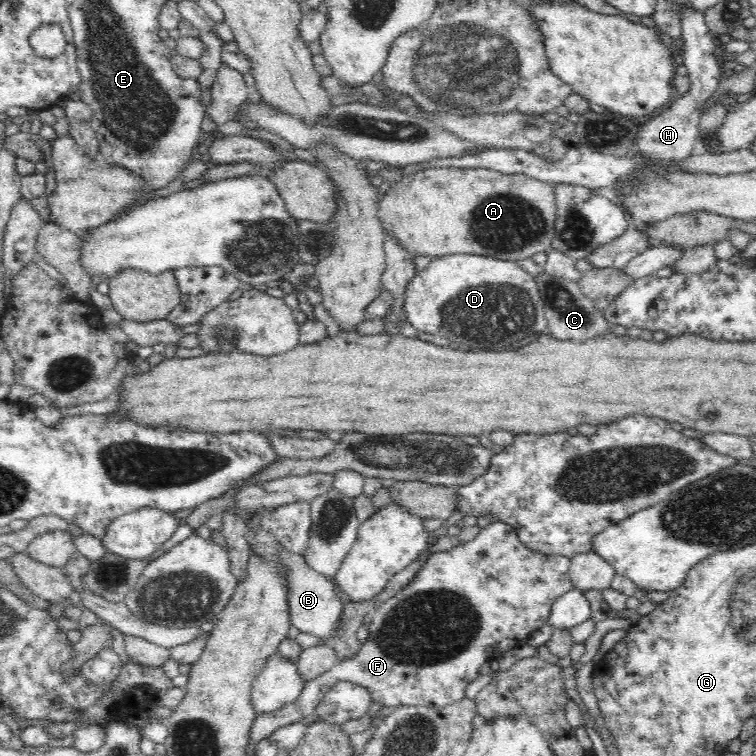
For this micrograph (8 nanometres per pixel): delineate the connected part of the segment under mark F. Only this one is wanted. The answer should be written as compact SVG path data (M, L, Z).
M504 522L486 526L474 540L448 552L436 552L408 587L372 612L369 637L354 655L338 659L328 672L304 685L298 698L282 710L274 715L257 716L252 742L257 744L270 733L314 715L316 706L336 684L344 681L368 687L376 702L392 708L425 706L440 709L464 700L468 686L480 674L484 664L512 648L524 646L532 632L539 631L547 623L554 601L573 590L568 579L570 563L567 556L547 555L531 549L520 539L516 528Z

